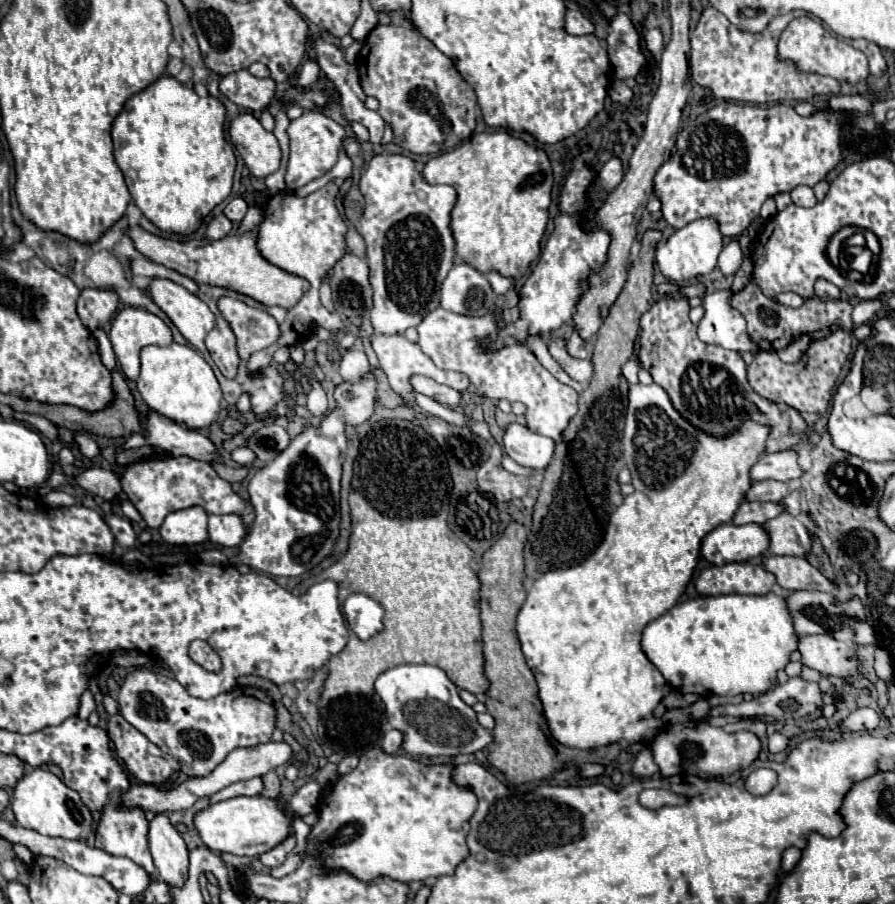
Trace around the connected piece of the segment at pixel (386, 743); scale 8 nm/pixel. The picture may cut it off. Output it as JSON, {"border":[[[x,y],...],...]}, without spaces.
{"border":[[[389,729],[385,735],[383,735],[383,741],[381,741],[381,749],[389,755],[395,755],[399,749],[401,749],[401,743],[403,743],[403,733],[397,731],[397,729]]]}

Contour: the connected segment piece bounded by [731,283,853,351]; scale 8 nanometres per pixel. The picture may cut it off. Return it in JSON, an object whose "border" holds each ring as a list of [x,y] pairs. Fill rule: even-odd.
{"border":[[[749,283],[731,297],[731,305],[739,313],[743,313],[743,317],[747,319],[747,333],[749,333],[751,341],[763,351],[781,351],[791,341],[795,341],[797,337],[811,333],[815,329],[827,327],[831,323],[839,323],[841,329],[853,331],[853,321],[851,321],[853,307],[847,301],[841,301],[841,299],[823,301],[819,297],[809,297],[799,309],[793,309],[793,307],[785,307],[785,305],[777,303],[775,299],[765,297],[755,283]]]}

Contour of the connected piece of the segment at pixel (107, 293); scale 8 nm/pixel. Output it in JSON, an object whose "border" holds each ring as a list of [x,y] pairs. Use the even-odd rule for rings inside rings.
{"border":[[[83,289],[77,301],[77,313],[89,331],[103,327],[117,307],[119,295],[113,289]]]}

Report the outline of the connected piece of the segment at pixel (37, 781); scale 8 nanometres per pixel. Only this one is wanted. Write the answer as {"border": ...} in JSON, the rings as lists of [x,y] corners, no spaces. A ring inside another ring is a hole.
{"border":[[[33,769],[29,775],[25,775],[13,789],[11,807],[17,817],[17,823],[25,829],[33,829],[49,837],[75,839],[83,843],[87,843],[91,837],[89,809],[83,805],[81,797],[73,789],[69,789],[65,783],[61,783],[59,777],[55,777],[49,771]]]}

